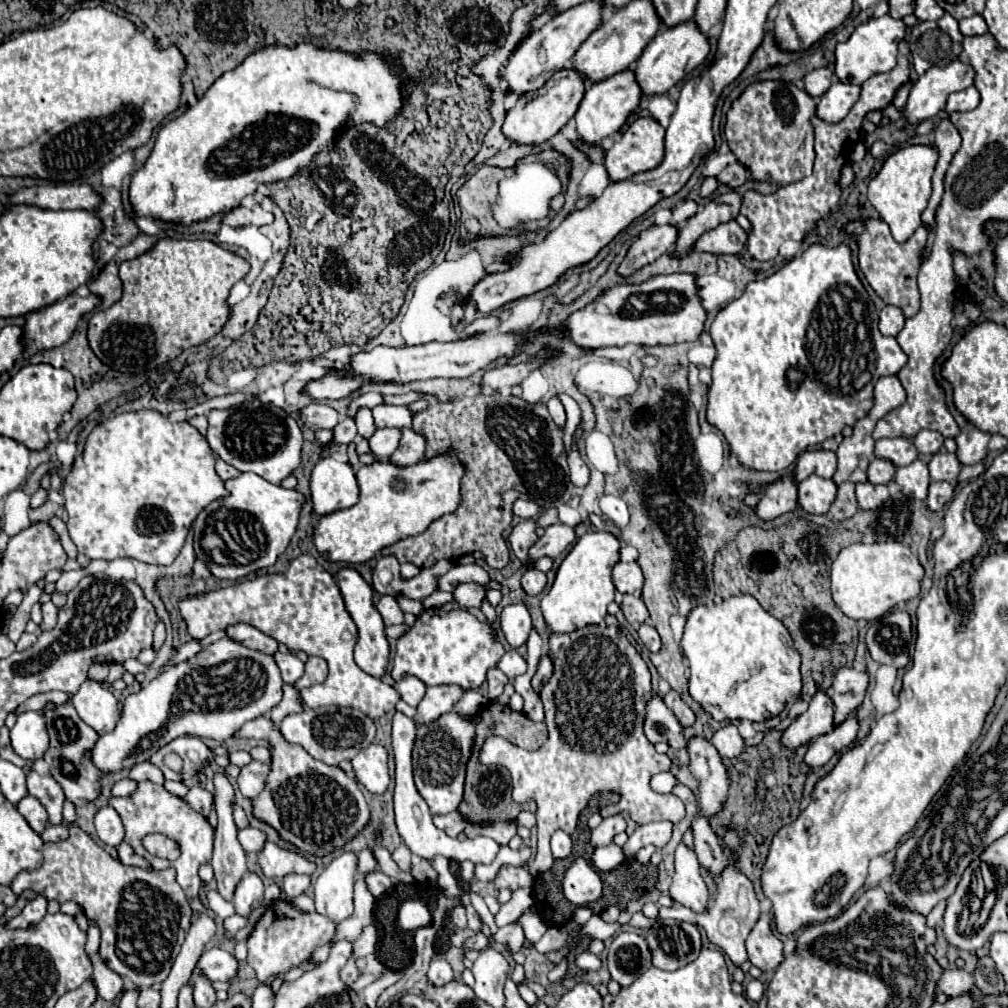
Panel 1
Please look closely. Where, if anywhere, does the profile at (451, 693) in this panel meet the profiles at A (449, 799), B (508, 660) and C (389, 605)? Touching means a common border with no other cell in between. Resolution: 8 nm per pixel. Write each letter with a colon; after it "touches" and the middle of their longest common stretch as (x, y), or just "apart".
A: touches (437, 718)
B: apart
C: apart

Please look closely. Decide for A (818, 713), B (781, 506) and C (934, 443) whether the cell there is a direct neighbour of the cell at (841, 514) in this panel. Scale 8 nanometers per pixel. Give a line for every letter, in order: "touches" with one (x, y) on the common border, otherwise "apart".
A: apart
B: apart
C: apart

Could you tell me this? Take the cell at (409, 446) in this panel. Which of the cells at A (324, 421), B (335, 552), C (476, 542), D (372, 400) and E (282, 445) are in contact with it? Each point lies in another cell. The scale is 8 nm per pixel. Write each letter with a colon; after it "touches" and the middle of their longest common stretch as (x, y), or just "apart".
A: apart
B: touches (404, 465)
C: touches (423, 437)
D: apart
E: apart

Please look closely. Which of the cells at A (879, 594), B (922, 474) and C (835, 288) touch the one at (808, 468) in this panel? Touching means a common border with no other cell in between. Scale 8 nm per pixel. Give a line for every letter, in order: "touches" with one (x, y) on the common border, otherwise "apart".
A: apart
B: apart
C: touches (800, 453)

